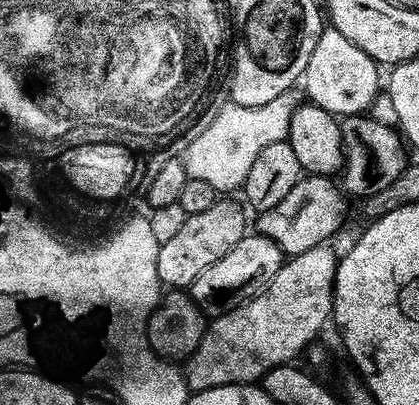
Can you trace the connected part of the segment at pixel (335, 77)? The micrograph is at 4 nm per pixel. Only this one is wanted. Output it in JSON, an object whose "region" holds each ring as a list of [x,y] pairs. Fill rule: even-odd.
{"region":[[[332,27],[322,28],[319,43],[315,43],[311,59],[307,59],[303,78],[305,93],[309,96],[306,98],[338,118],[364,114],[368,110],[365,108],[377,97],[377,72],[379,66],[367,51],[359,51],[351,39],[343,39]]]}

